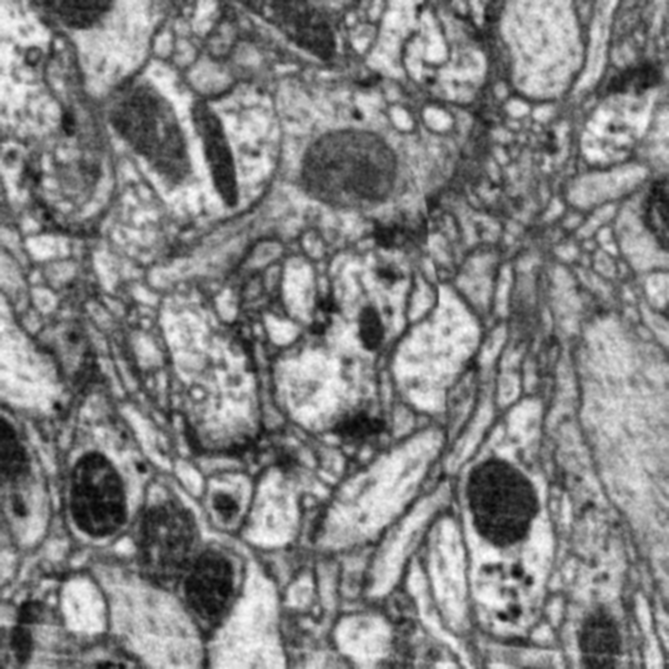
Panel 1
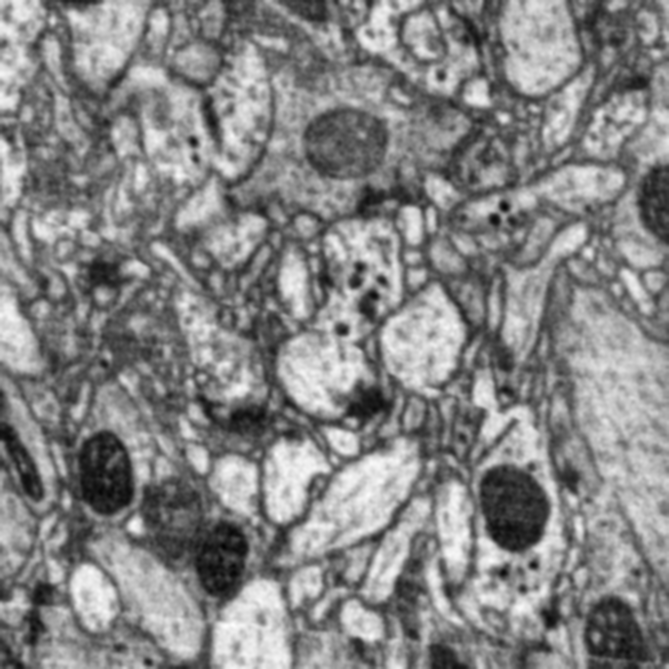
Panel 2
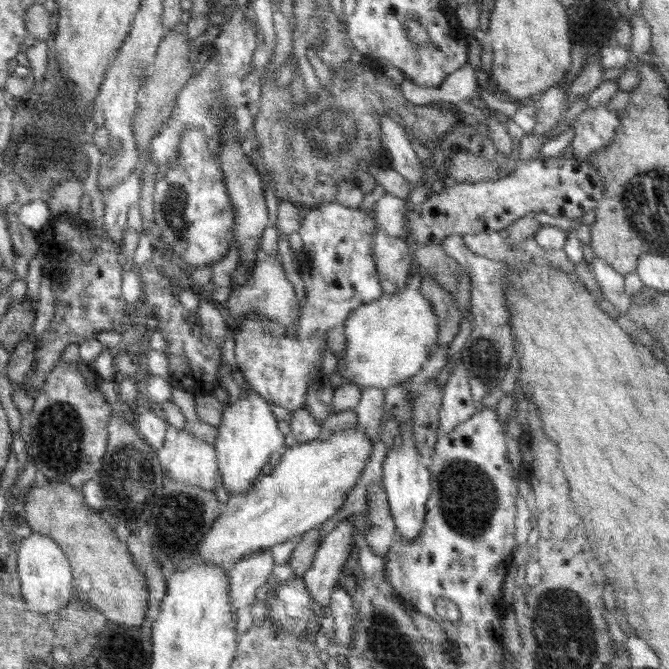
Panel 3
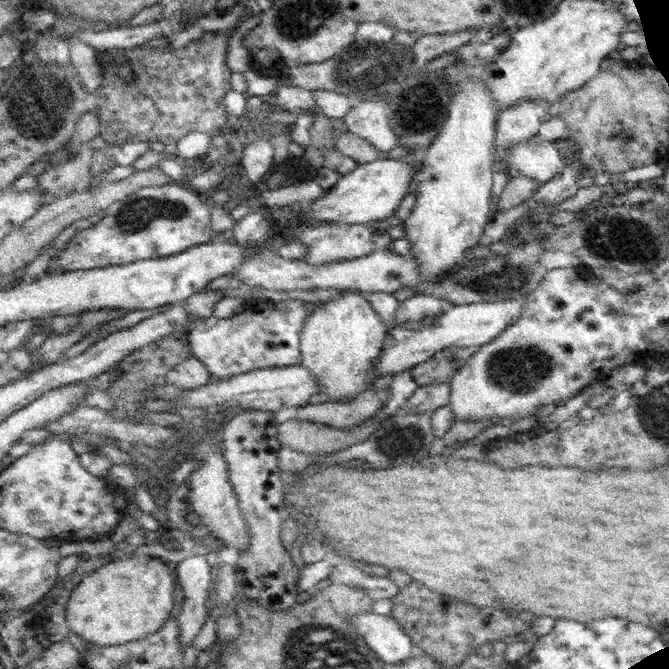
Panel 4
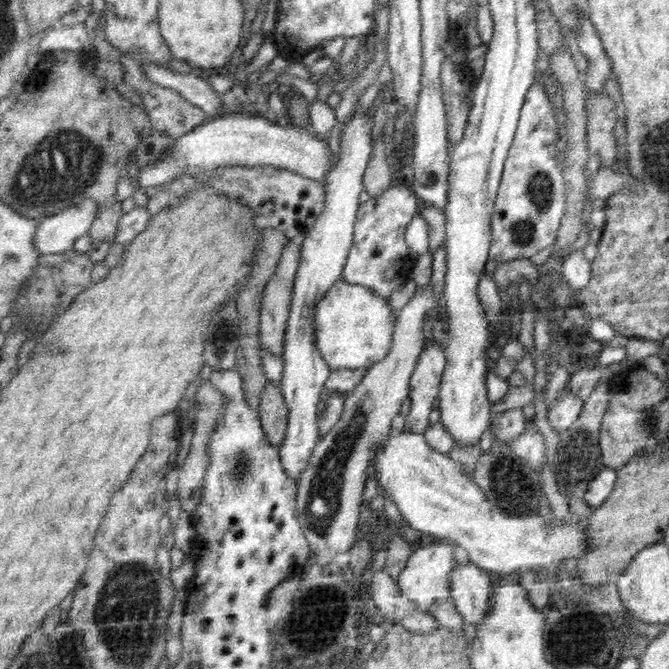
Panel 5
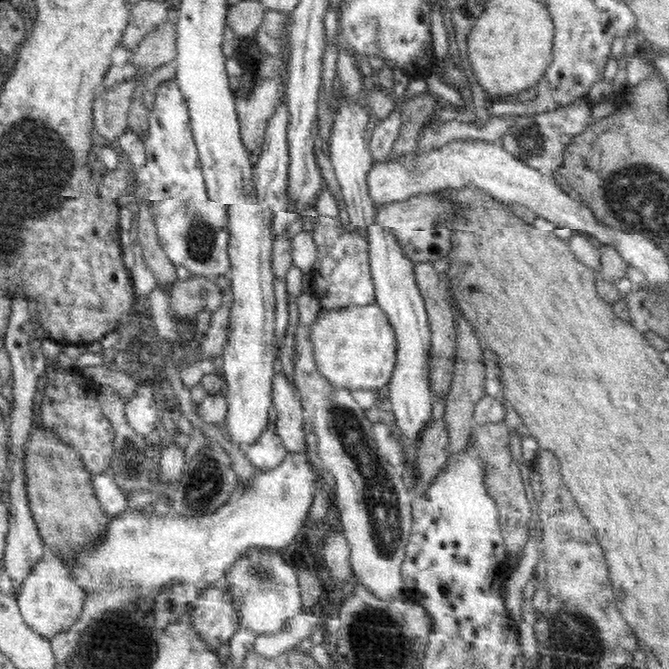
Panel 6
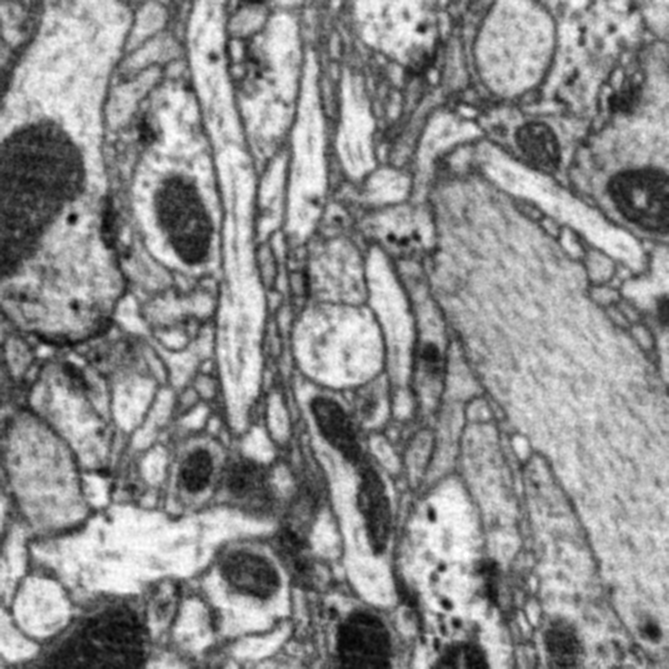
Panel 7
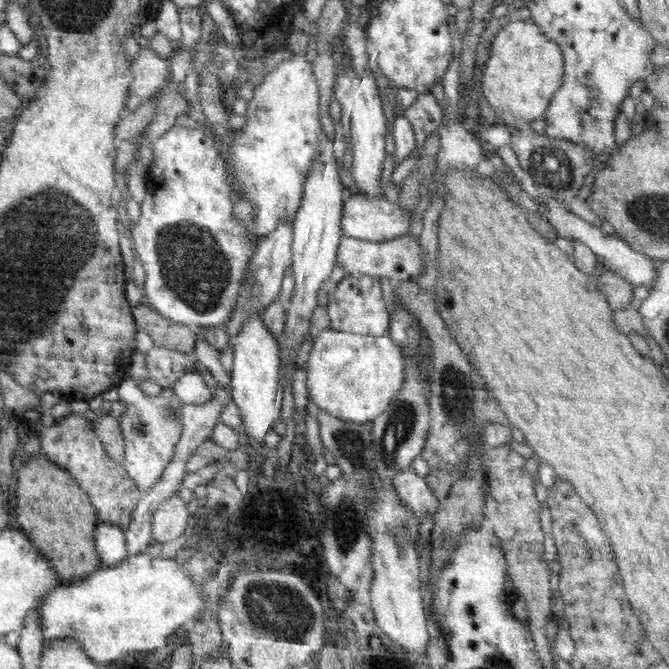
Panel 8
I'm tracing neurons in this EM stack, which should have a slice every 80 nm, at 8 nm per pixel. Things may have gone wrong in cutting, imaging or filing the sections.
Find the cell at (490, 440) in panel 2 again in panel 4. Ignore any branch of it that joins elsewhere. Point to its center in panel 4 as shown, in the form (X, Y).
(428, 398)

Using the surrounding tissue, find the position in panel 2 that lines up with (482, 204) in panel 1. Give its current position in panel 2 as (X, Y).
(481, 200)

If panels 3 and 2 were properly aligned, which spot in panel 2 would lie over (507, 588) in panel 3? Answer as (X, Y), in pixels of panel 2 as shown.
(556, 597)

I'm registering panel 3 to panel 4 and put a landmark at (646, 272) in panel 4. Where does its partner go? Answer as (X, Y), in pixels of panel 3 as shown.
(423, 652)

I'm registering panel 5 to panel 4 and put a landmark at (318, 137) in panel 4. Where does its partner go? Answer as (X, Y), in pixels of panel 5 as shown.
(532, 390)

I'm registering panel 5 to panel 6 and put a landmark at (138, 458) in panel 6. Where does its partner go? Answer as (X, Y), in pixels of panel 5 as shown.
(572, 448)

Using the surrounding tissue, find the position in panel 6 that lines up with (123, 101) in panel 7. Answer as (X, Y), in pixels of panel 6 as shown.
(115, 100)

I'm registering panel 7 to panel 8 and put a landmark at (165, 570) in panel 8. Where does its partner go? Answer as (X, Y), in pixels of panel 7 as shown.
(142, 517)

